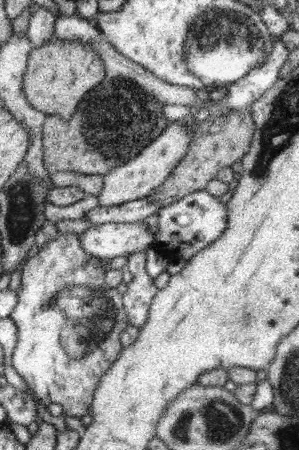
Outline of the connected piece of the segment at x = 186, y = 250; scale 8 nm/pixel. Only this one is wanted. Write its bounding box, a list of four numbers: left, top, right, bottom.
[151,189,228,261]

